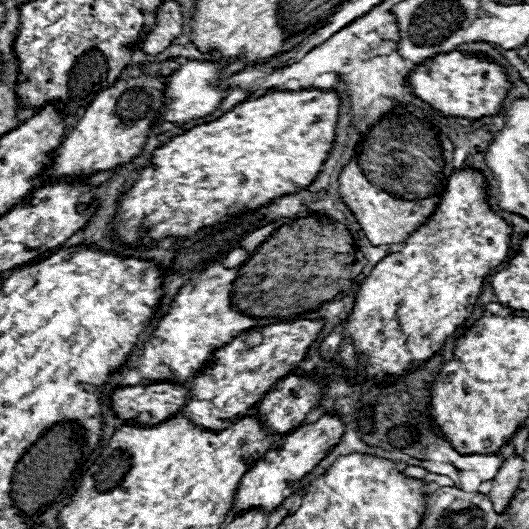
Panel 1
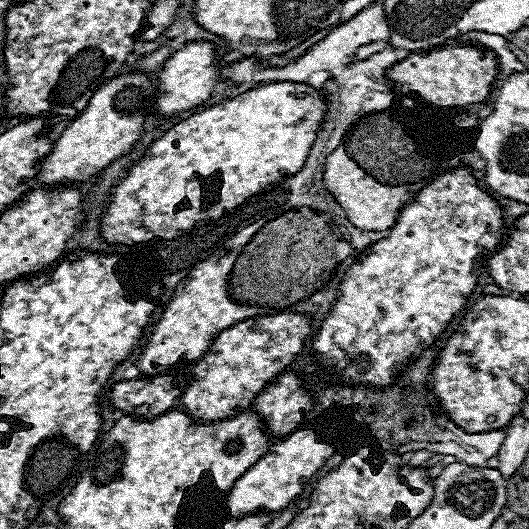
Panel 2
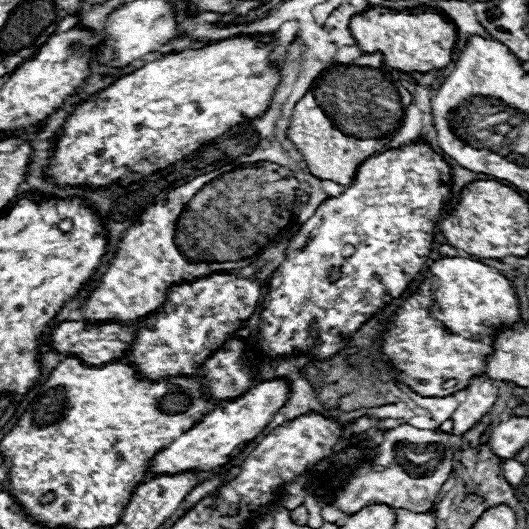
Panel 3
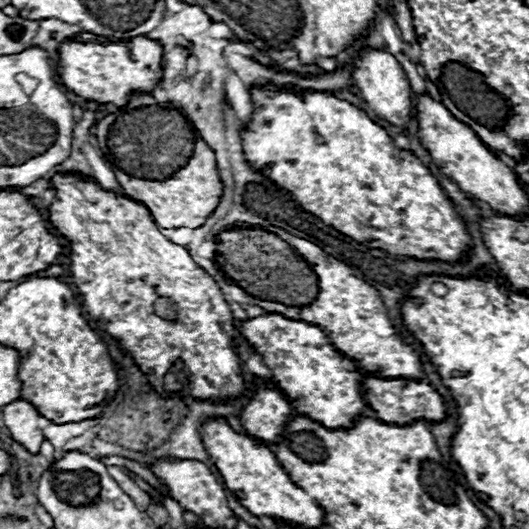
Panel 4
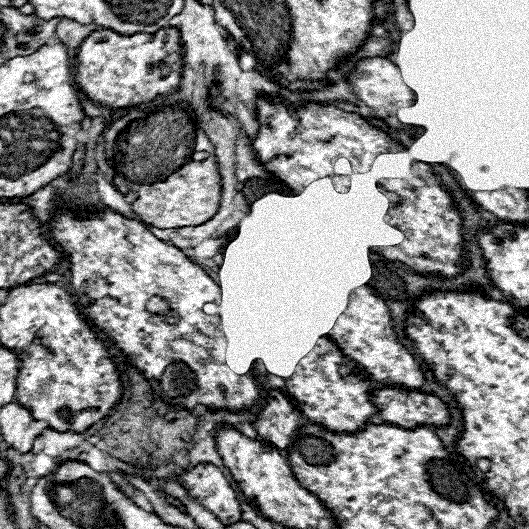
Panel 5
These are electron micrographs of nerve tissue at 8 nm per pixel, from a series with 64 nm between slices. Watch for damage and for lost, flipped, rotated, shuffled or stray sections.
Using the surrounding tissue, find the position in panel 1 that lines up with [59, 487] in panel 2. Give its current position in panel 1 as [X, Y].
[54, 499]

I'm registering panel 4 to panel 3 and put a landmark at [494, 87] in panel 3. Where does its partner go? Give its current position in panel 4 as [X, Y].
[7, 100]

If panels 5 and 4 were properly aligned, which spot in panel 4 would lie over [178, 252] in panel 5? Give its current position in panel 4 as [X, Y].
[184, 253]

